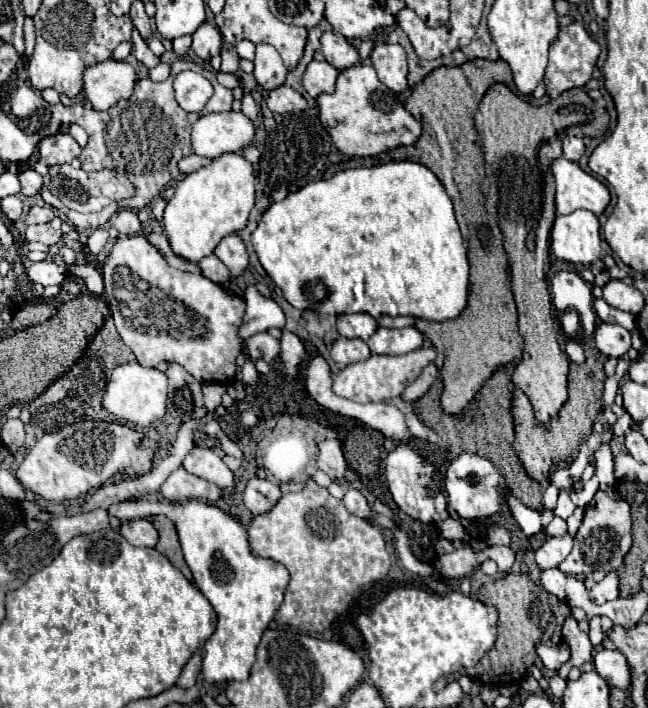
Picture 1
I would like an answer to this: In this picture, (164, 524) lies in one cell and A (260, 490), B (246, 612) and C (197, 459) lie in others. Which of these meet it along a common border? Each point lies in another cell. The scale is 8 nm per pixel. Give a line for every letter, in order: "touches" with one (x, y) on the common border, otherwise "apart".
A: apart
B: touches (178, 542)
C: apart

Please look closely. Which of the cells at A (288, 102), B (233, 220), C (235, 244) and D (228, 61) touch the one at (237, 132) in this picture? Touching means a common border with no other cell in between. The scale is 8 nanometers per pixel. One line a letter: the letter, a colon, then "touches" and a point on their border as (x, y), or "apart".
A: apart
B: touches (226, 152)
C: apart
D: apart

